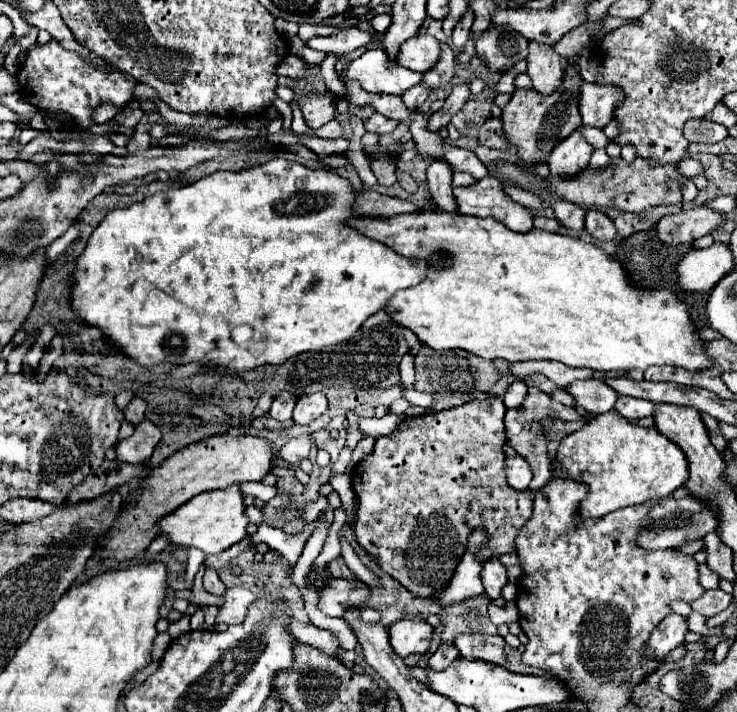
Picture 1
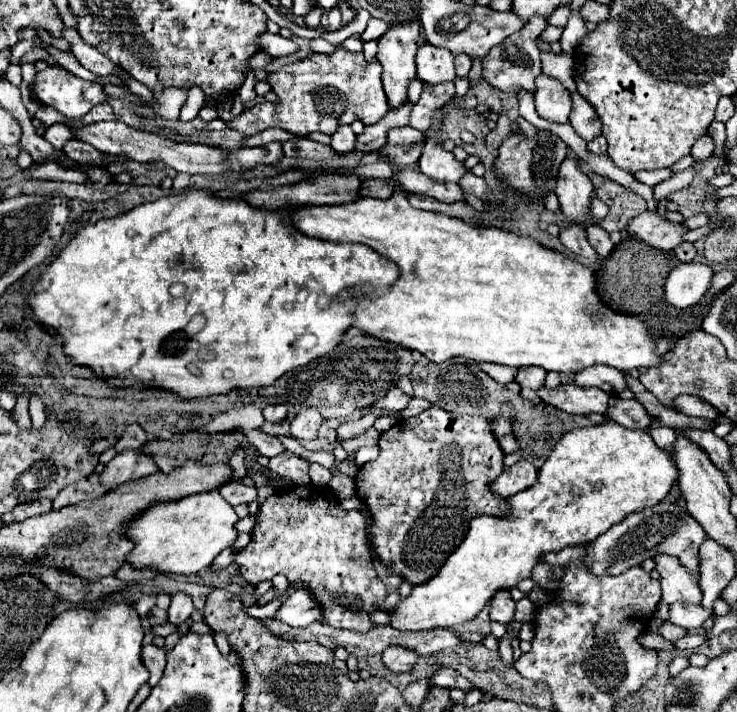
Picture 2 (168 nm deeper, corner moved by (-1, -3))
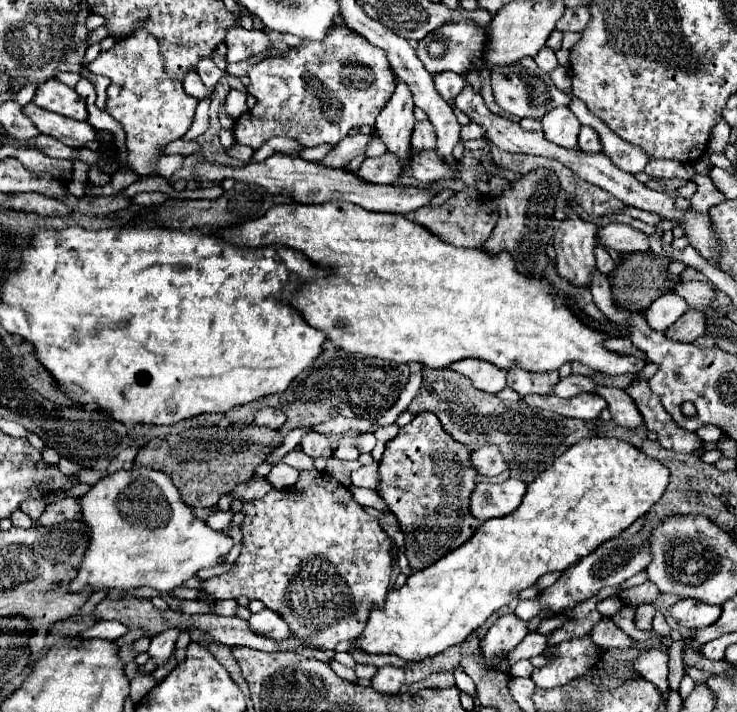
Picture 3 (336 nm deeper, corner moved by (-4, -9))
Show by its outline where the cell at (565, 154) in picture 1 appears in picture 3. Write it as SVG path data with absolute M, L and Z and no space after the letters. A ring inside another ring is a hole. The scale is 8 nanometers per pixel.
M566 203L570 219L562 221L554 235L556 249L556 271L560 277L570 281L574 287L590 287L590 275L596 267L596 225L582 221L574 211L572 203Z

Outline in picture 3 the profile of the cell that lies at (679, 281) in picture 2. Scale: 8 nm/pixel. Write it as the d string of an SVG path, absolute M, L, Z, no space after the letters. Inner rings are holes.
M666 293L658 297L650 307L644 311L644 319L652 331L666 331L672 323L680 319L680 315L688 309L686 301L674 293Z

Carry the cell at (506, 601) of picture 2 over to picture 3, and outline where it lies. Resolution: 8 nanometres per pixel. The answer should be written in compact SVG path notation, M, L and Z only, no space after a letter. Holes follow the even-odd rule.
M502 615L480 639L480 653L482 653L484 669L488 671L500 669L500 663L526 637L526 633L528 633L526 621L518 619L516 615Z

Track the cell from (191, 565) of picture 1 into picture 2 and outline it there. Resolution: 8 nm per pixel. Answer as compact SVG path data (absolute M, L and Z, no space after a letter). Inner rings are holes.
M175 593L173 595L173 601L171 601L171 607L169 607L169 623L173 625L181 625L183 621L187 621L191 617L191 611L193 611L193 597L189 593Z

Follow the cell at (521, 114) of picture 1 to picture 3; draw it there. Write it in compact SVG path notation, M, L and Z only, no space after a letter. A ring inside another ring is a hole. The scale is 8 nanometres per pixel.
M538 169L528 175L520 175L516 183L512 183L512 189L504 191L498 197L498 209L500 219L490 235L490 239L484 243L484 251L490 255L498 255L502 251L510 253L516 261L516 271L540 279L544 275L544 269L548 265L546 257L546 245L550 243L554 229L554 201L560 191L558 177L548 169Z

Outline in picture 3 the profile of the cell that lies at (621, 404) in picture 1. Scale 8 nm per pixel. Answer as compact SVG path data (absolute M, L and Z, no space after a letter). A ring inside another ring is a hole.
M596 387L596 395L604 397L608 403L608 409L612 413L612 419L622 427L638 427L642 423L640 411L634 407L634 401L626 395L624 389L616 387Z

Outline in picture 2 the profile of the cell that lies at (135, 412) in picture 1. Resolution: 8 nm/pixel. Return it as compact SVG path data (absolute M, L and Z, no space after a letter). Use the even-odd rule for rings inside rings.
M133 423L133 425L127 425L127 429L121 435L121 439L117 441L115 449L117 451L123 451L123 449L139 449L145 441L147 441L147 435L145 435L143 427L139 423Z

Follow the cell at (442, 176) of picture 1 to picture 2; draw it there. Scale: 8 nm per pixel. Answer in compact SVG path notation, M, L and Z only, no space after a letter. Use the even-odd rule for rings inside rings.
M437 111L433 119L433 131L427 137L427 145L423 147L423 155L419 159L421 173L433 177L433 181L459 181L467 169L463 169L463 163L459 163L453 153L441 147L441 139L435 133L435 129L441 127L441 117L443 111Z

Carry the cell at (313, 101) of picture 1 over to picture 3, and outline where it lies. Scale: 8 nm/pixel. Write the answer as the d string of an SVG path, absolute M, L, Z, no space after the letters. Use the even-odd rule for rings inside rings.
M346 25L330 27L330 35L326 35L326 41L322 43L302 39L298 47L290 47L282 55L268 57L256 65L250 65L246 69L246 75L250 79L246 89L252 97L256 97L256 105L250 111L246 111L242 117L238 117L234 125L234 135L238 143L244 143L254 151L260 149L260 145L274 135L290 137L304 147L316 147L322 143L336 145L340 139L348 135L350 129L358 129L362 125L374 125L378 113L394 93L394 83L396 83L386 53L370 45L358 33L350 31Z

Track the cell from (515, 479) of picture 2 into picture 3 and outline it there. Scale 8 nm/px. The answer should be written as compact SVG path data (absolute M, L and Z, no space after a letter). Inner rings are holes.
M508 479L504 483L478 483L470 495L470 513L478 521L510 515L522 503L526 483Z

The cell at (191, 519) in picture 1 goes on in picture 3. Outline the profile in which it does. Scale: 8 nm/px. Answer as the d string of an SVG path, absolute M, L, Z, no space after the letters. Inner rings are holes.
M140 467L132 471L116 471L102 477L92 489L80 497L80 521L88 527L88 549L78 567L70 591L82 593L86 587L96 591L130 591L136 587L152 587L162 593L180 587L200 569L214 567L232 549L232 539L222 531L212 531L204 521L192 515L192 509L182 501L174 483L160 471L150 467Z

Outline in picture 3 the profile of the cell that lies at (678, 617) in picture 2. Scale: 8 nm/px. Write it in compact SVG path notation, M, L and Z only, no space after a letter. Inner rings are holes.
M680 599L676 605L670 607L670 615L674 617L674 621L688 629L712 625L720 617L720 611L720 605L698 603L696 599Z

